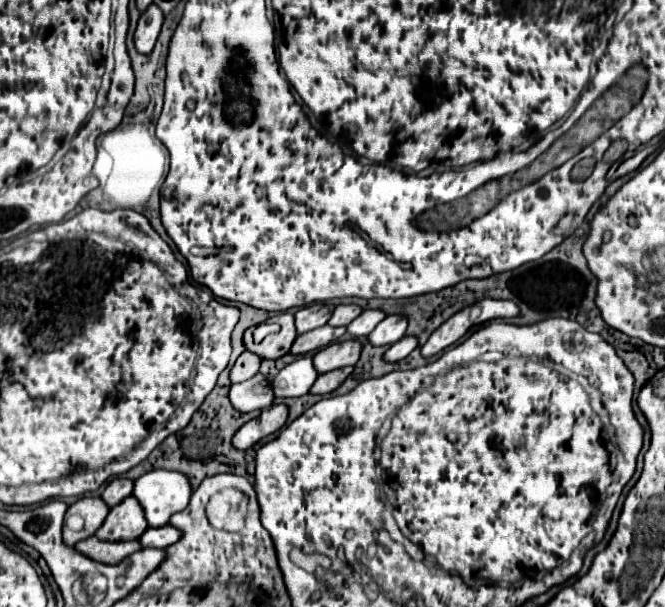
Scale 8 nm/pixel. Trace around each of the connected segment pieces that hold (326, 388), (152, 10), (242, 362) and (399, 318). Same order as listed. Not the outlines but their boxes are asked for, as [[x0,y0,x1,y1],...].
[[311,366,353,394],[135,4,163,54],[231,352,261,382],[369,314,407,346]]

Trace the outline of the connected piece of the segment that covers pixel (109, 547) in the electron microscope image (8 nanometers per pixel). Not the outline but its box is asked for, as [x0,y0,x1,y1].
[75,536,143,564]

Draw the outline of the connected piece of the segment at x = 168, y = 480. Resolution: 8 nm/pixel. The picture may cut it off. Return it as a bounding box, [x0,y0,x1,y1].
[133,470,191,526]

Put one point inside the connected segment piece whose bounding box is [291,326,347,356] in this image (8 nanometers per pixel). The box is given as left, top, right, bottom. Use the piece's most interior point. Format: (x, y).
(305, 343)

